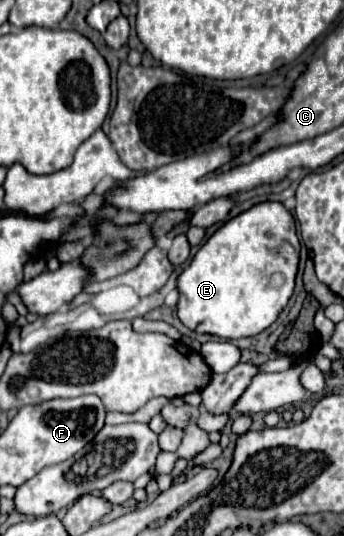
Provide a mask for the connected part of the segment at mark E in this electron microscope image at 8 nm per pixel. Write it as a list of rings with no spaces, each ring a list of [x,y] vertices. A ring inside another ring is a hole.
[[[279,201],[257,203],[251,209],[229,219],[223,227],[219,227],[207,239],[207,243],[201,245],[201,249],[195,253],[189,267],[183,269],[183,273],[177,279],[179,319],[183,321],[185,327],[189,327],[197,333],[209,333],[209,335],[217,335],[221,339],[241,339],[241,337],[257,335],[257,333],[265,331],[287,305],[287,301],[293,293],[297,265],[299,265],[299,239],[295,233],[293,215]],[[277,271],[285,275],[285,285],[279,289],[271,289],[269,277]]]

